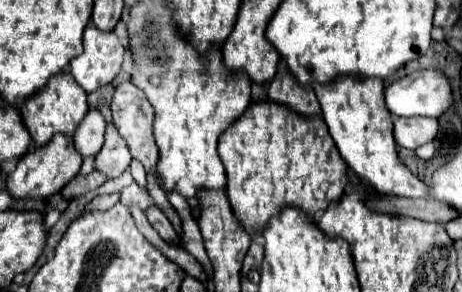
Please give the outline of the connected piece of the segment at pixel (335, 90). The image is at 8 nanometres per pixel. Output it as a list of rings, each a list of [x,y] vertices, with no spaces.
[[[338,78],[336,82],[326,84],[326,86],[316,84],[314,92],[316,92],[318,102],[322,106],[322,118],[328,124],[330,136],[332,136],[340,156],[344,158],[348,168],[358,174],[358,178],[362,182],[372,184],[374,190],[380,192],[380,194],[406,196],[406,198],[428,198],[430,188],[424,182],[420,182],[408,170],[408,166],[398,158],[396,142],[394,142],[394,136],[392,136],[392,114],[384,106],[384,84],[382,84],[382,80],[378,80],[378,78]]]

